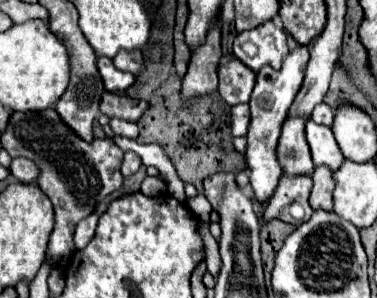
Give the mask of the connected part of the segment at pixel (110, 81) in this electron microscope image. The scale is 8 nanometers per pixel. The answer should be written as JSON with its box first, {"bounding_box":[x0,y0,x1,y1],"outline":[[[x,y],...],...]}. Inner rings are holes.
{"bounding_box":[98,56,136,92],"outline":[[[106,56],[98,58],[98,70],[102,74],[102,80],[104,80],[104,86],[106,86],[108,92],[114,92],[114,90],[124,92],[136,82],[134,74],[128,74],[128,72],[122,72],[122,70],[114,68],[112,60],[106,58]]]}

